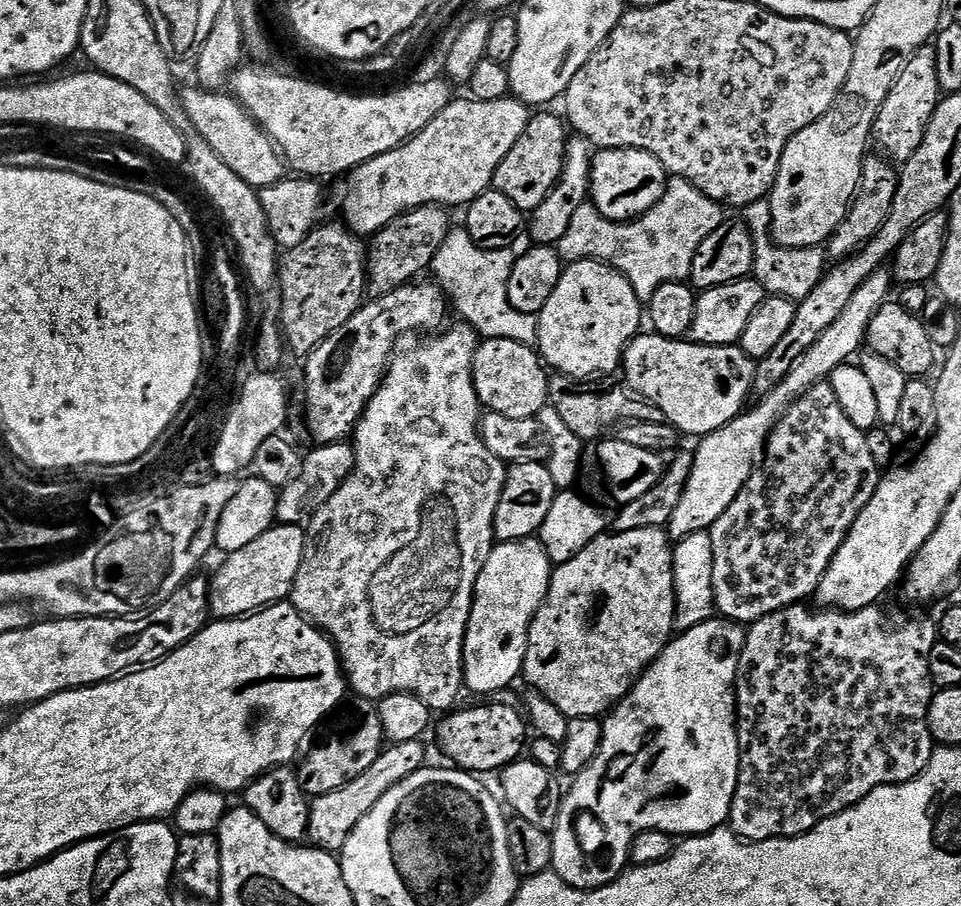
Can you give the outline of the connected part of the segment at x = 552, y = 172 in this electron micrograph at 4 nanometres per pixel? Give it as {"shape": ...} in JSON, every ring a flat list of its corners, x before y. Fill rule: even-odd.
{"shape":[[548,110,541,116,533,115,528,121,526,130,522,130,522,138,514,142,510,154,498,162,498,170,494,170,492,188,498,194,510,198,514,206,525,214,530,214,542,202,546,202,546,194,554,190,558,178,562,174,562,166,566,158,566,146,570,139,569,129,559,115,551,116]]}

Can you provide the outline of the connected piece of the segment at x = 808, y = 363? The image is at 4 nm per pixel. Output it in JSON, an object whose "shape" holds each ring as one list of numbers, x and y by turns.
{"shape":[[881,270,866,278,862,286,854,290,854,298,846,302,846,310,842,310,842,314,834,318,834,326,830,326,826,334,822,334,822,338,818,338,818,342,814,342,814,346,810,346,810,350,802,354,802,358,792,367,790,374,786,374,780,385,757,403,760,404,757,408,749,407,726,426,714,430,697,443,700,445,696,448,692,469,687,469,678,506,674,506,674,514,666,525,666,531,673,541,677,542,695,532,711,529,712,524,718,522,722,514,726,514,726,506,730,506,730,502,738,498,738,490,746,486,750,474,760,463,765,446,768,445,768,435,774,430,780,417,787,412,788,407,816,384,825,383,835,368,849,363,853,359,852,355,859,348,865,347,870,322,876,311,889,303,888,291,891,288,894,288,891,271]]}

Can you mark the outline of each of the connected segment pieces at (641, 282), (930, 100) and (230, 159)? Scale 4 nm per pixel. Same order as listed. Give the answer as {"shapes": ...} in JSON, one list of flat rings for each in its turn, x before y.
{"shapes":[[[672,178,660,201,637,220,608,220,591,202,578,206,570,227,562,234,558,251,565,262,601,260,608,264,634,286,634,294,638,294,640,301,647,302,658,286,666,286,666,282,684,282,691,277,698,246,722,226,725,218,721,204,706,198,706,194,690,186,690,182]],[[931,46,919,48,902,66,890,94,886,94,886,102,876,115,872,127,871,139,881,153,897,166,903,166,910,158,914,158,914,150,922,146,922,138,926,134,926,126,930,126,930,118,934,118,934,110,940,105,942,93,938,86,938,70,934,63,934,50]],[[191,86,179,93,180,104,183,106,194,130,246,182,251,188,262,189,274,186,278,181,285,179,286,164,282,159,272,139,260,129,260,125,252,116,241,108,238,101,231,95,221,94,216,90,205,90,199,86]]]}

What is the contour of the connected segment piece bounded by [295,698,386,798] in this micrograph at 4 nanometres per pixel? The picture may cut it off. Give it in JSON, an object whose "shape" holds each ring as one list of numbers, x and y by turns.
{"shape":[[356,698,353,701,352,713,348,716,348,729,337,736,328,736,325,740,318,741,312,749,309,747,299,761,300,768,295,769,300,788,309,798,330,794,346,786,346,782,354,782,358,774,366,774,366,770,374,766,374,762,386,747,382,718,378,718,377,705,363,698]]}

